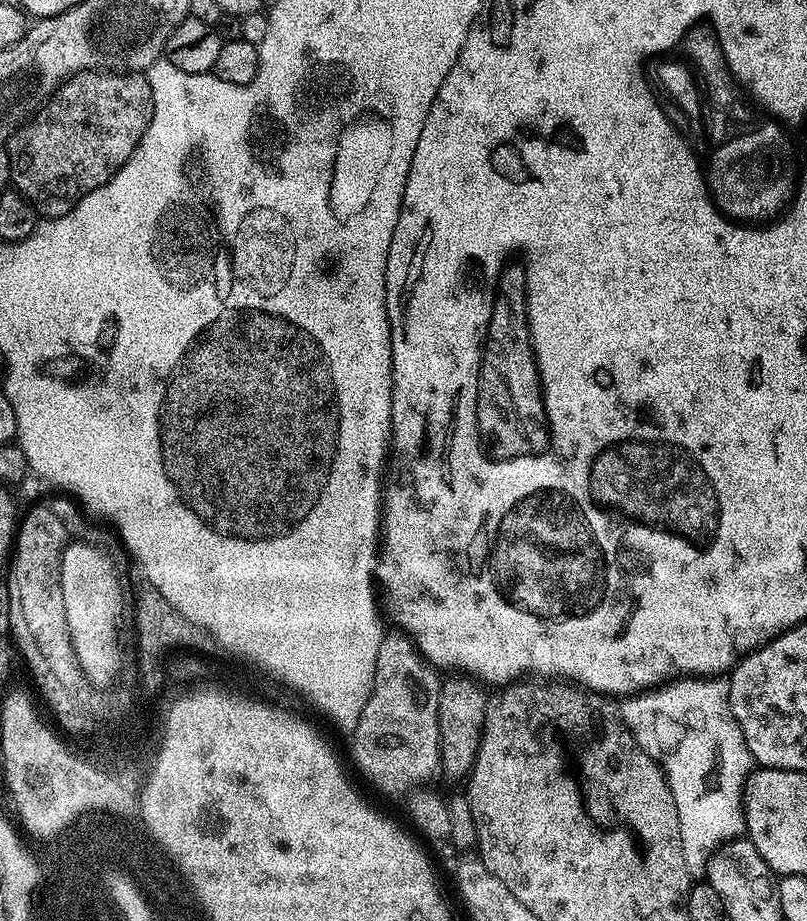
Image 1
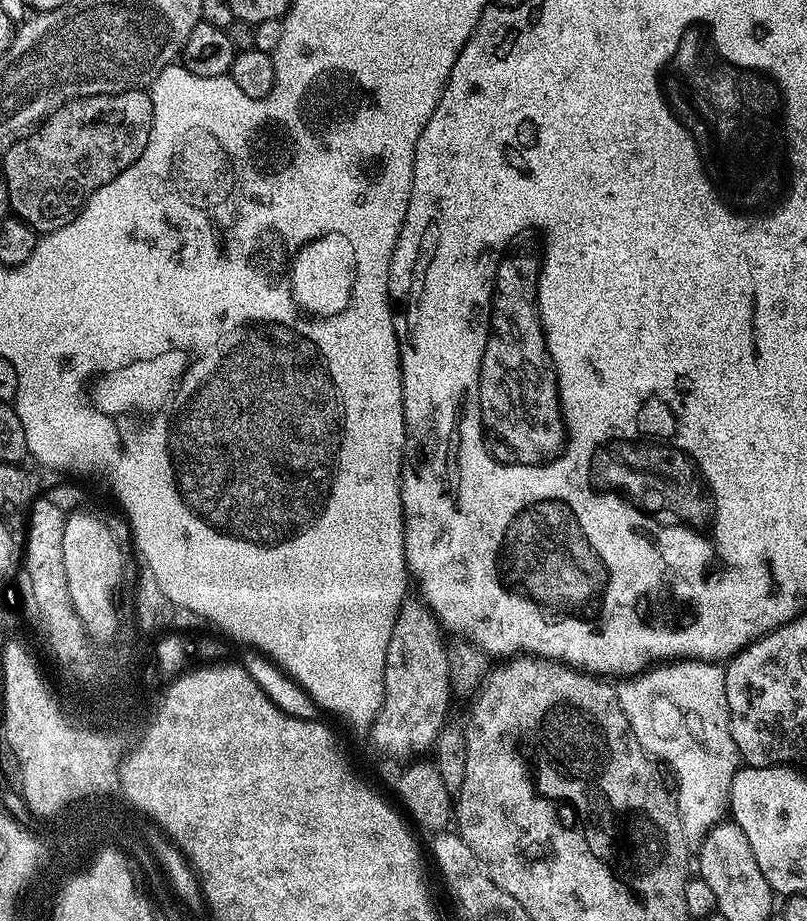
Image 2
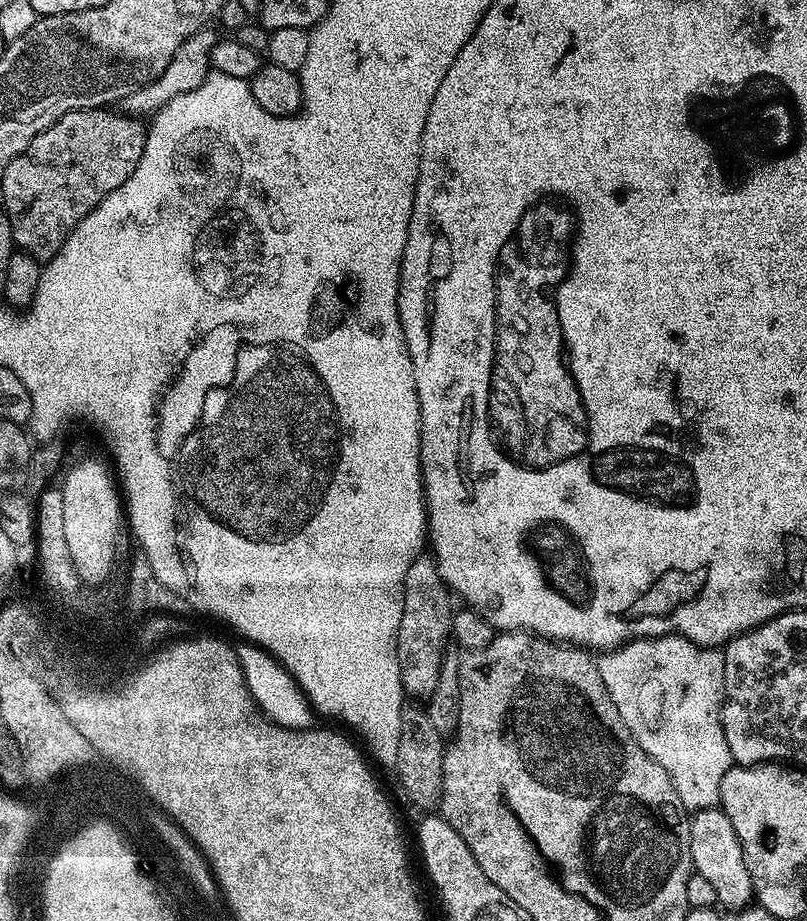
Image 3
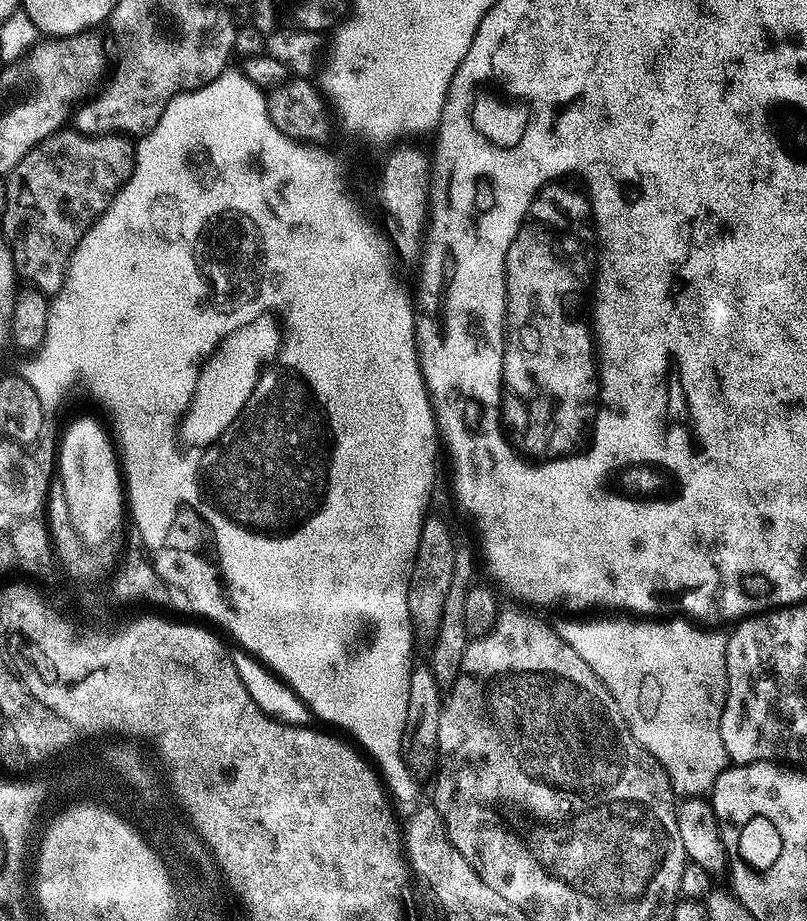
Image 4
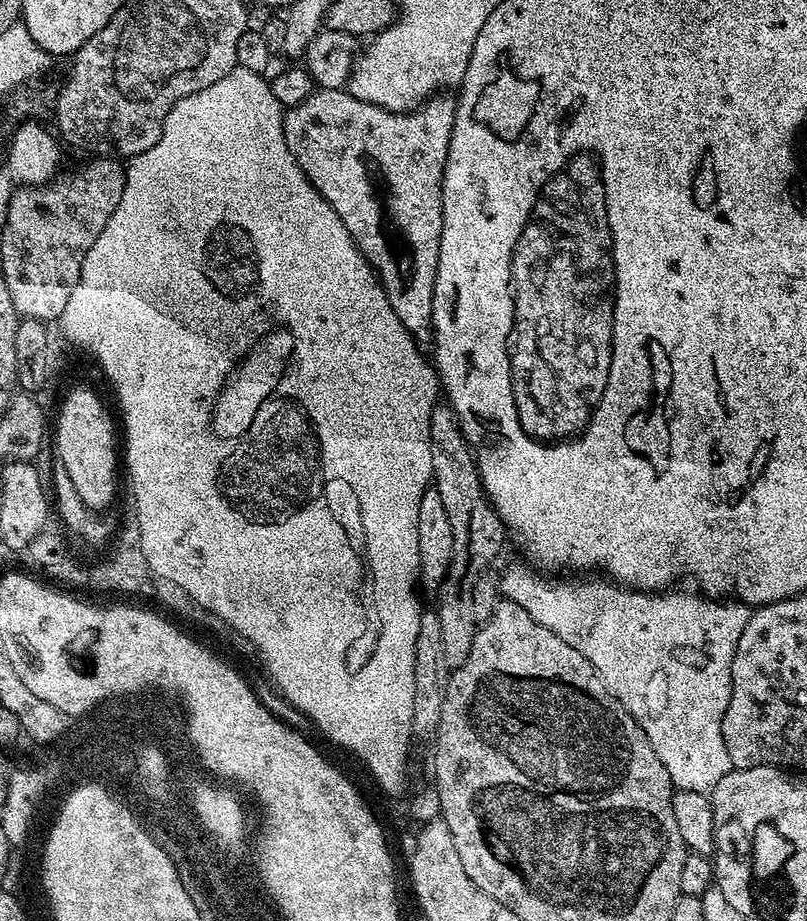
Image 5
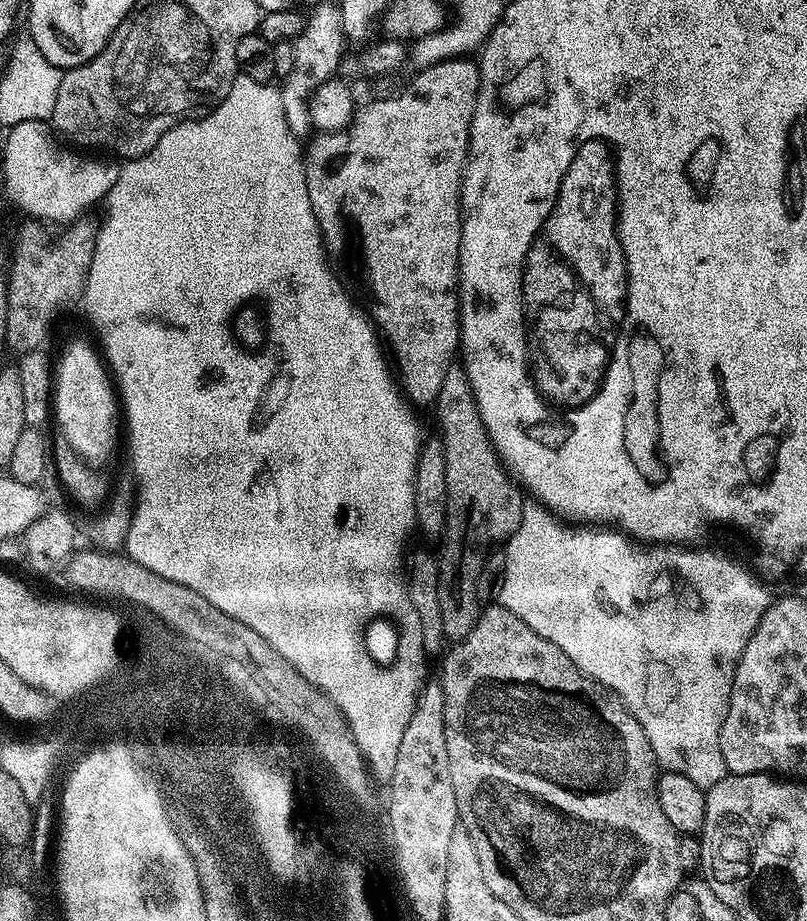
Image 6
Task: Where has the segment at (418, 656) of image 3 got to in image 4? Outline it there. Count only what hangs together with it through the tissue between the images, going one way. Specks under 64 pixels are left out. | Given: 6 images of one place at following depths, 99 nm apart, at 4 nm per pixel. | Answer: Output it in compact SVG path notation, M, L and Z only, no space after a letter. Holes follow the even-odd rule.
M435 514L429 515L422 526L422 534L418 538L416 561L412 563L412 573L408 579L408 605L412 619L412 631L417 641L431 642L436 639L436 631L442 622L444 598L452 585L452 577L456 574L456 540L444 520Z

